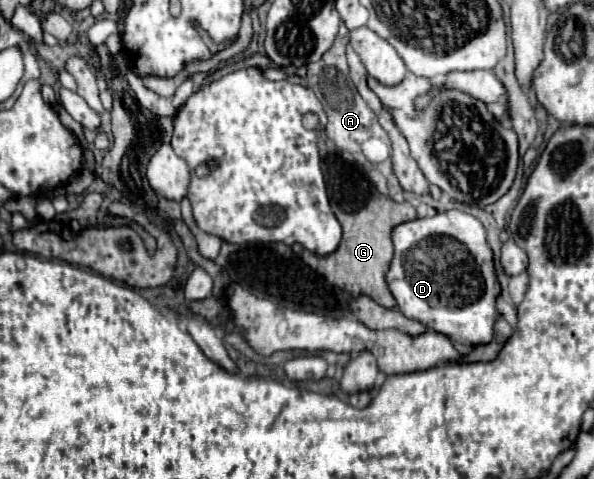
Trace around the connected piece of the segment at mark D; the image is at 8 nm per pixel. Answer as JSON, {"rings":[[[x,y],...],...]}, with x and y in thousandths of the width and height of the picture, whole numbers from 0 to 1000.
{"rings":[[[749,441],[736,445],[732,453],[685,461],[662,478],[662,511],[665,537],[658,562],[652,570],[652,591],[668,624],[668,641],[682,662],[709,670],[719,687],[746,695],[769,716],[793,716],[793,720],[816,720],[830,708],[830,678],[840,662],[837,649],[837,620],[843,612],[830,524],[820,507],[820,486],[813,466],[779,441]]]}

